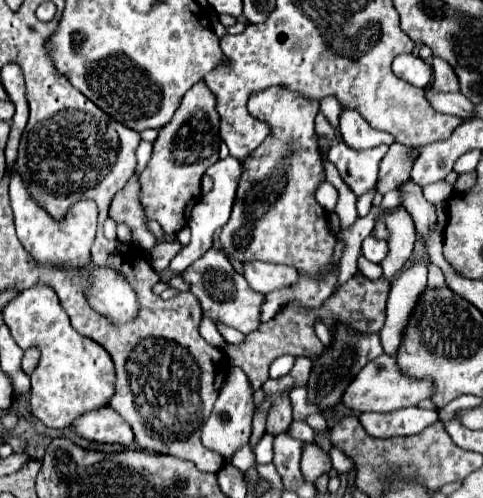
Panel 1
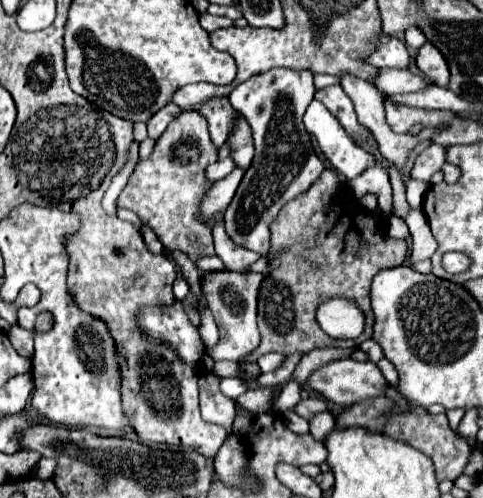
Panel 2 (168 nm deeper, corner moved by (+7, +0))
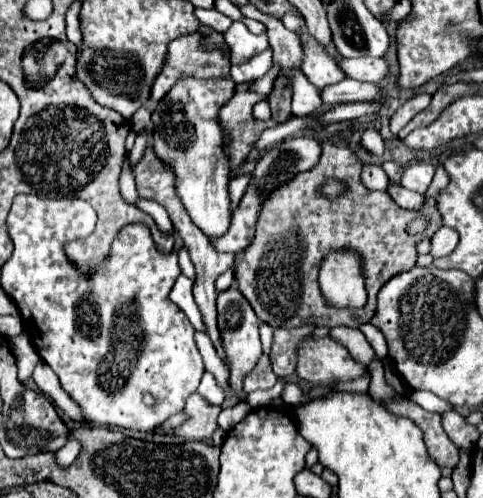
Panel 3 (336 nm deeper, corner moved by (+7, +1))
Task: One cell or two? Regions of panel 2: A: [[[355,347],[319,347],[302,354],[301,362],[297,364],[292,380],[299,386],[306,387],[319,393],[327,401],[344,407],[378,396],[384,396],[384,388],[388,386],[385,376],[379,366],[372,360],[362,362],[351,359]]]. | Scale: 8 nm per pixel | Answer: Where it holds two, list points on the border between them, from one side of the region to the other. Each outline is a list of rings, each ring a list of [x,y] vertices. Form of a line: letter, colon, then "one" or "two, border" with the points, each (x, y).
A: two, border (349, 358), (339, 357), (327, 362), (325, 361), (305, 379), (305, 386)

